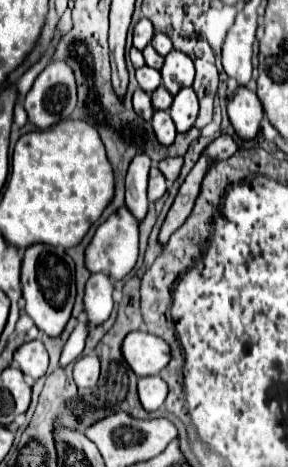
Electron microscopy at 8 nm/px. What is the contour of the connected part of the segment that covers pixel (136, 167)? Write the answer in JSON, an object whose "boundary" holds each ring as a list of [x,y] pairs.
{"boundary":[[[139,154],[133,158],[129,172],[127,172],[127,192],[125,192],[125,206],[131,210],[137,222],[143,222],[149,200],[147,200],[147,174],[151,168],[151,160],[145,154]]]}

